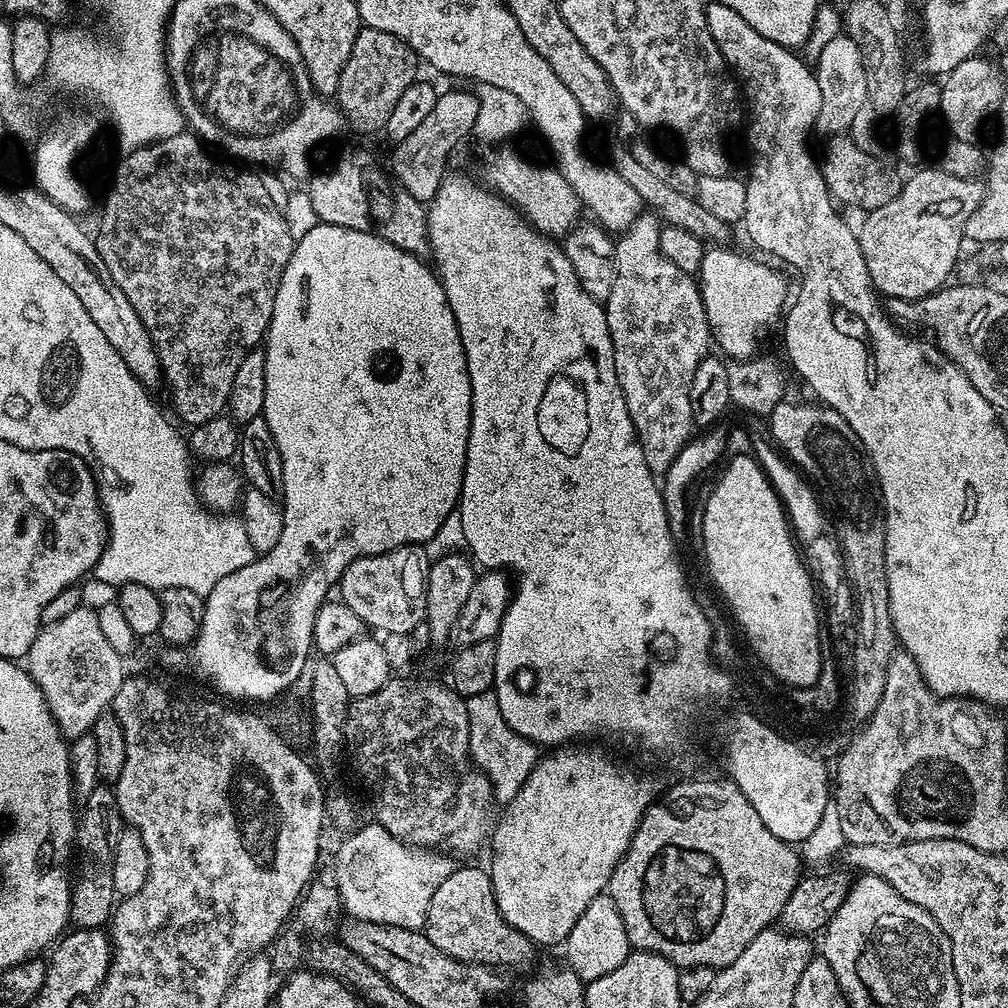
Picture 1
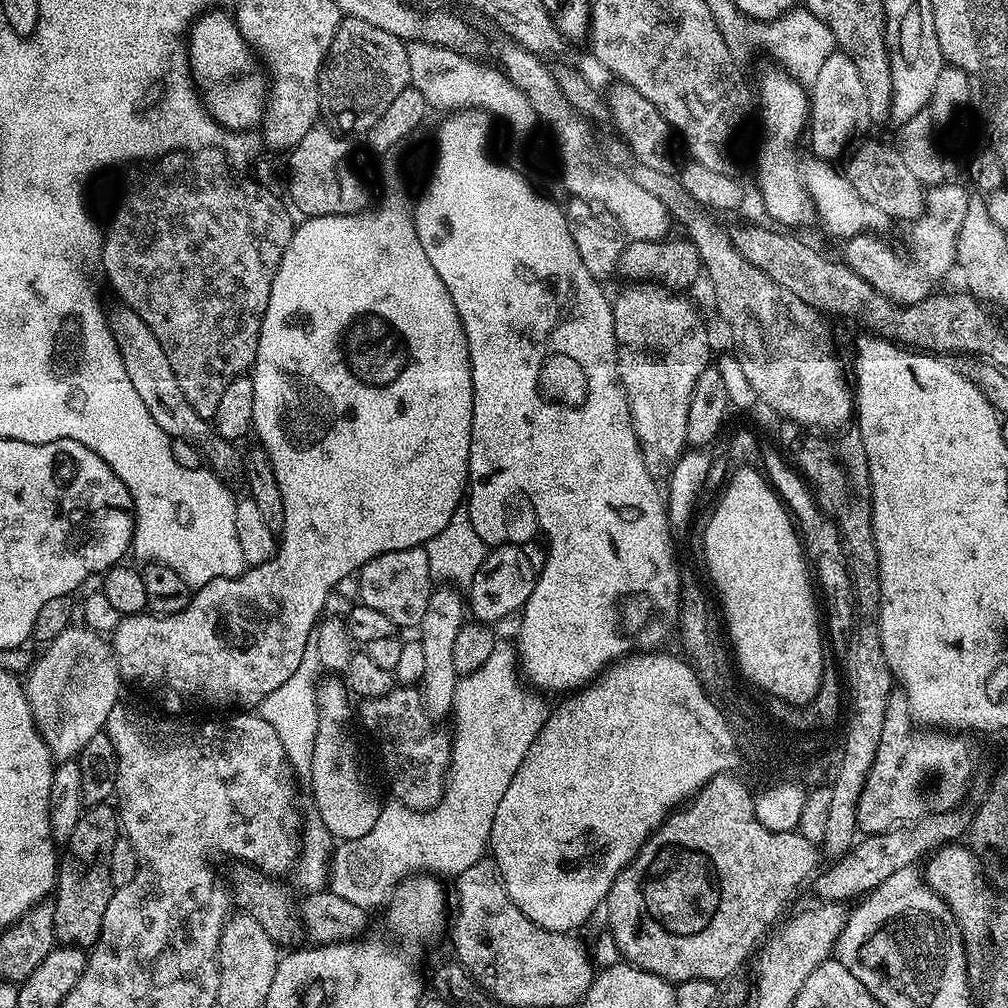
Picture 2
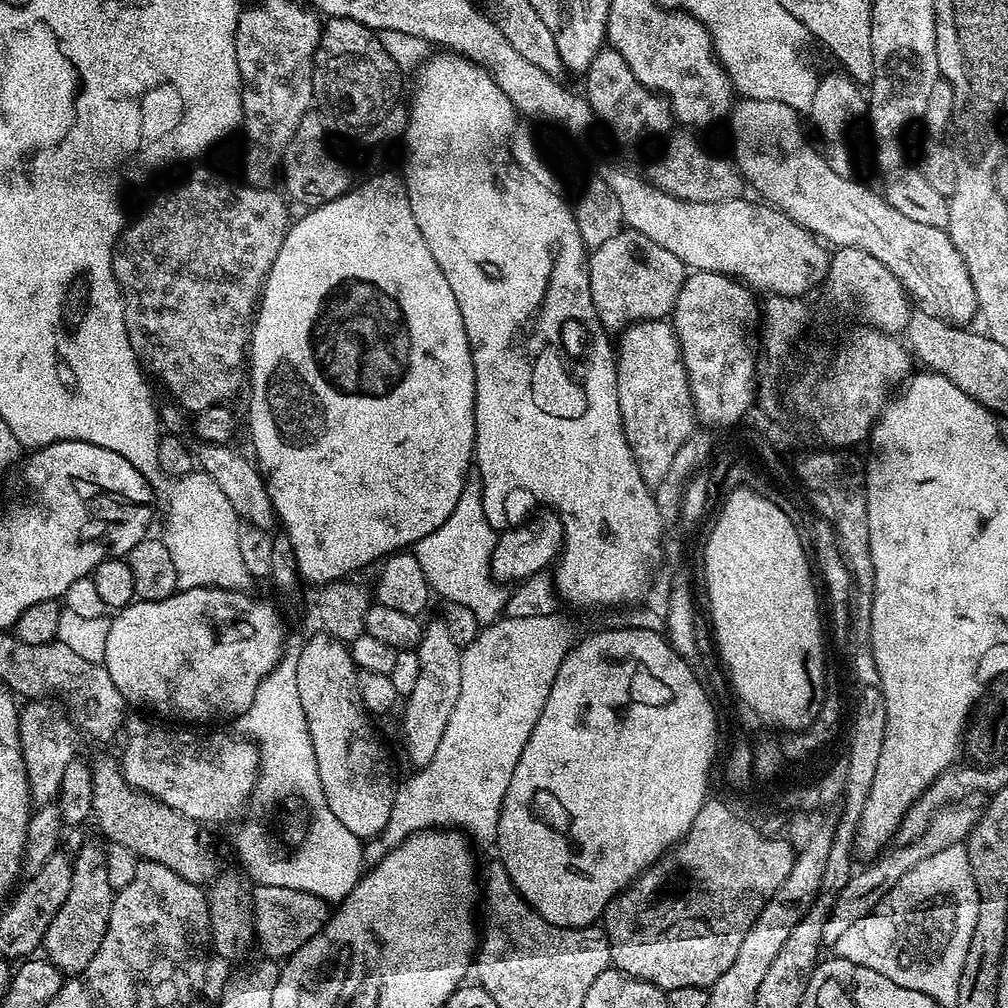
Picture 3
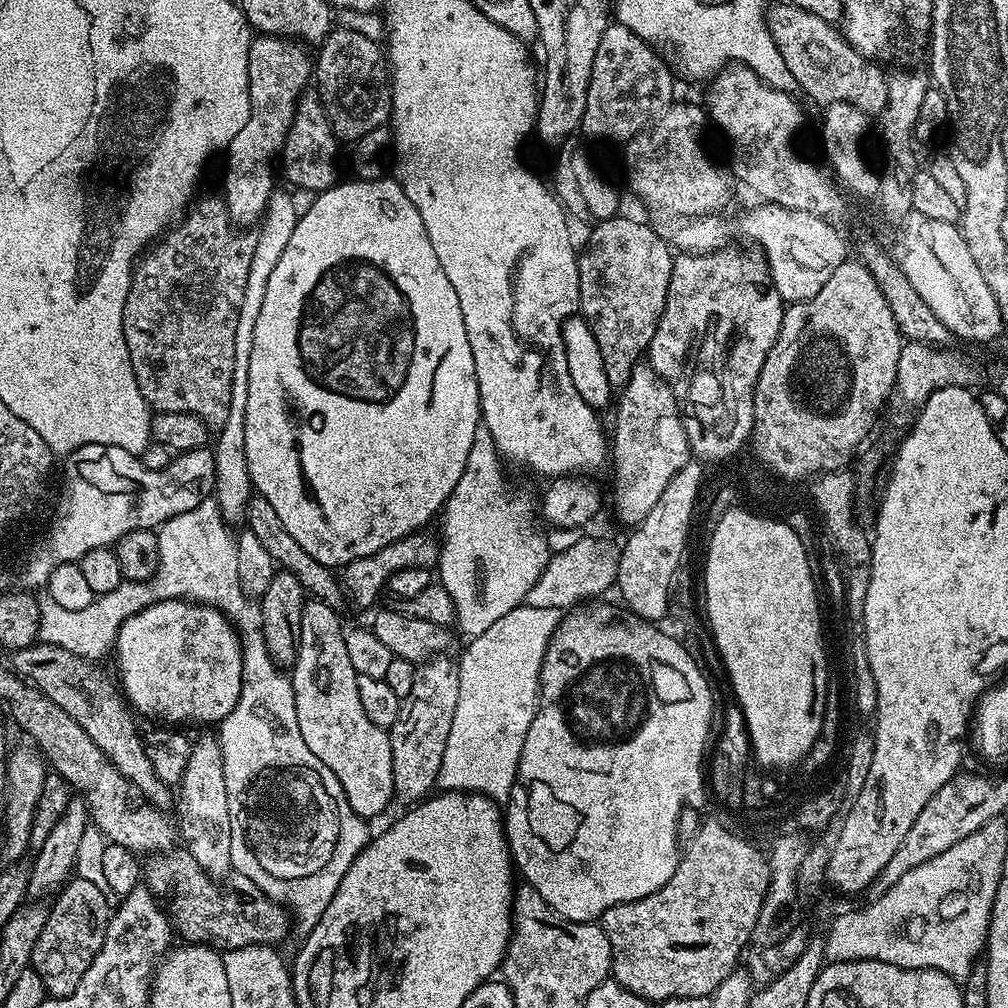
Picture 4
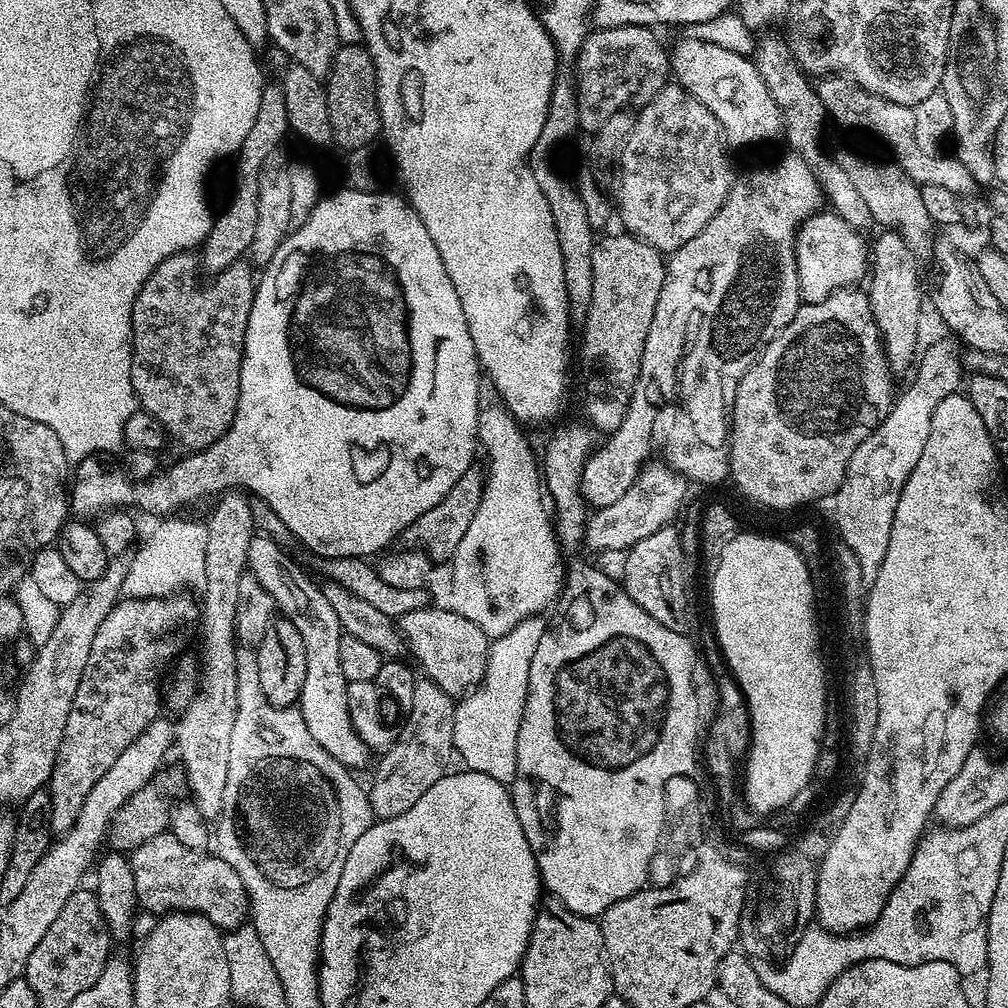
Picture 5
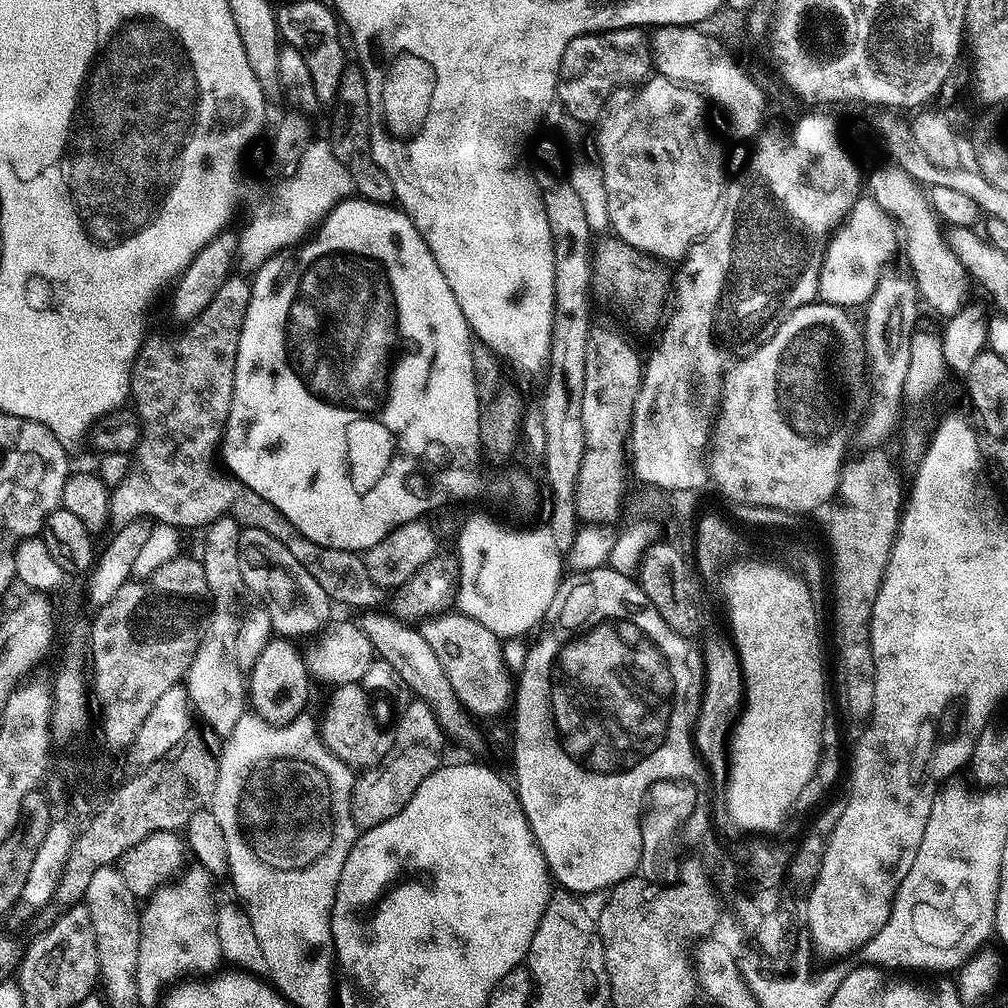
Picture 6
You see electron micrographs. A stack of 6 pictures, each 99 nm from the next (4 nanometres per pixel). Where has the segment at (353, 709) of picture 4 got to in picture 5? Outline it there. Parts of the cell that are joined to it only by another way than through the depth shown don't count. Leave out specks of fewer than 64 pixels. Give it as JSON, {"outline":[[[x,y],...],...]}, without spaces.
{"outline":[[[263,534],[253,535],[248,547],[247,571],[262,582],[262,588],[274,598],[279,615],[288,619],[302,634],[306,650],[305,682],[298,701],[302,718],[306,718],[306,730],[310,730],[310,738],[326,750],[338,762],[342,762],[349,770],[364,768],[368,764],[370,750],[362,738],[352,729],[350,710],[346,706],[346,690],[348,679],[340,665],[340,642],[342,629],[338,622],[338,614],[334,614],[330,602],[326,602],[323,587],[315,584],[290,557],[281,545],[274,543]]]}

